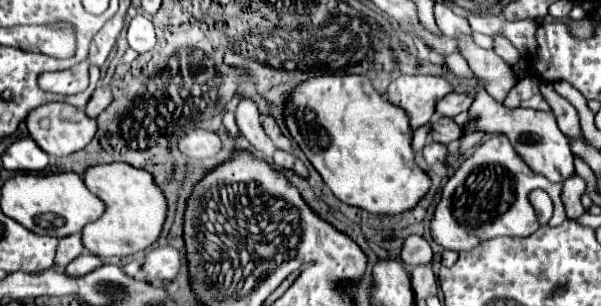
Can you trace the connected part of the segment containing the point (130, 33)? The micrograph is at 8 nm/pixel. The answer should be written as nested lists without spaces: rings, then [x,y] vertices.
[[[145,18],[133,20],[127,30],[127,40],[135,52],[139,52],[139,54],[149,52],[155,46],[155,30],[153,30],[151,22]]]

